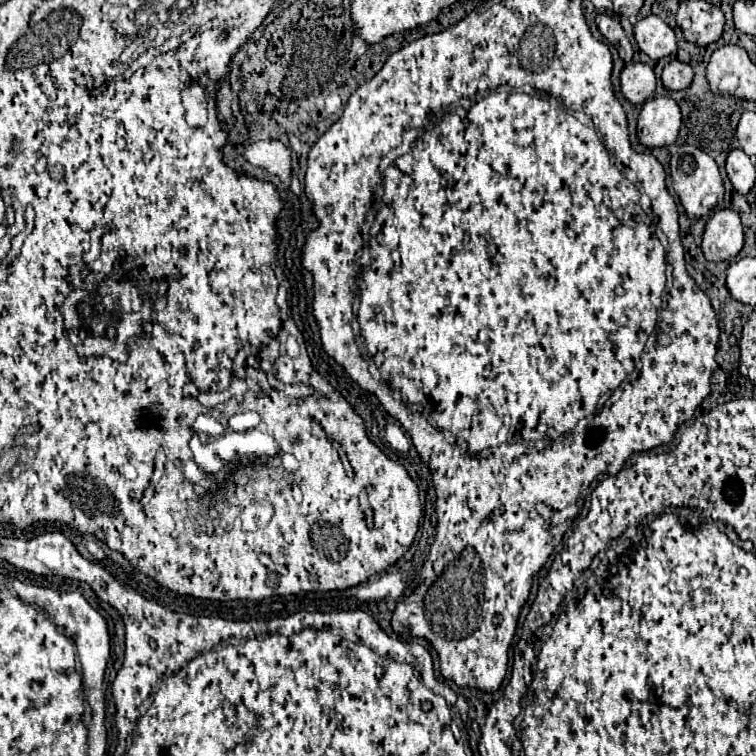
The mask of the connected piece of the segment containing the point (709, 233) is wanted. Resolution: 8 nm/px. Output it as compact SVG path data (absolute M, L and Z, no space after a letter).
M734 209L716 211L704 229L702 251L708 261L734 259L744 247L744 225Z

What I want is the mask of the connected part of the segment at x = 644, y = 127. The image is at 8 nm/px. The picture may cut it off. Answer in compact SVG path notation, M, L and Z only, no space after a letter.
M654 97L642 105L638 117L638 139L646 147L668 147L676 141L682 113L672 97Z

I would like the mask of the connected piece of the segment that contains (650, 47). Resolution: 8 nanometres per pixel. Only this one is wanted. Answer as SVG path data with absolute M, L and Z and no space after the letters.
M648 15L640 19L634 25L634 39L650 59L668 57L678 49L672 27L666 25L664 19L660 19L658 15Z

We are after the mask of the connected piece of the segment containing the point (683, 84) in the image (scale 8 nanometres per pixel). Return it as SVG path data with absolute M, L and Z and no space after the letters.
M670 61L662 71L662 83L670 91L686 89L692 83L692 67L682 61Z

